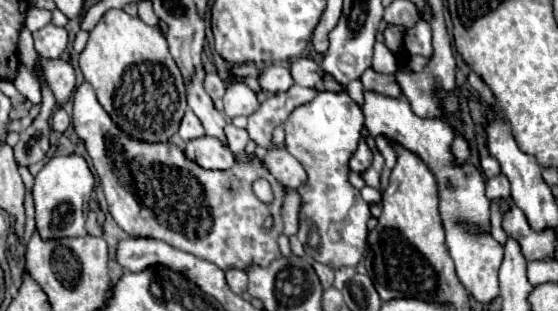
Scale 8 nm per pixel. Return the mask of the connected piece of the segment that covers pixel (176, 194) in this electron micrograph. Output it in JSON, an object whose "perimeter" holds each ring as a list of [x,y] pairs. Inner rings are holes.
{"perimeter":[[[88,82],[78,86],[74,92],[72,124],[78,138],[86,144],[88,156],[92,158],[92,166],[100,178],[100,186],[108,202],[108,212],[112,214],[116,224],[130,236],[146,236],[146,238],[162,240],[172,248],[178,248],[182,252],[194,254],[196,258],[216,264],[224,272],[232,268],[248,270],[250,266],[266,268],[272,260],[278,260],[282,256],[278,248],[278,236],[282,234],[284,186],[270,174],[266,164],[258,160],[256,154],[250,154],[248,160],[242,160],[240,156],[236,156],[236,164],[228,170],[206,170],[196,162],[188,160],[184,150],[172,142],[144,142],[126,134],[122,128],[116,126],[116,122],[100,106]],[[256,178],[266,178],[272,184],[274,202],[270,206],[262,204],[254,196],[252,182]],[[268,214],[274,216],[274,228],[270,232],[262,228],[262,222]]]}

